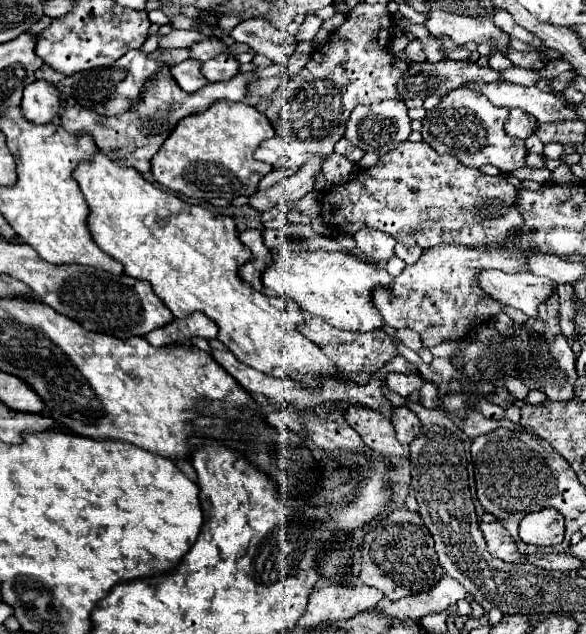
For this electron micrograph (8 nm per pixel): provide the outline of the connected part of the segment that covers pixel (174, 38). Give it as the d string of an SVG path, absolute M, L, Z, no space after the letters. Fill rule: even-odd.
M173 30L171 34L161 36L159 44L165 48L169 48L169 44L171 44L171 48L189 48L189 46L193 46L205 38L207 36L197 32L197 30Z

